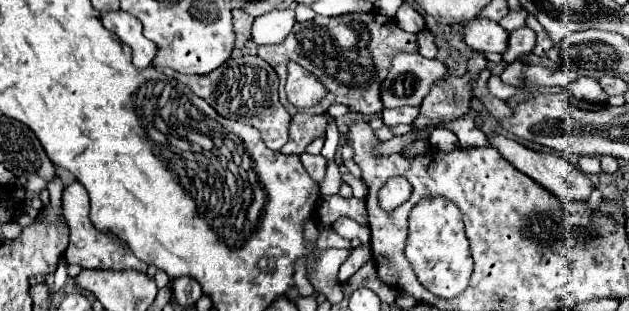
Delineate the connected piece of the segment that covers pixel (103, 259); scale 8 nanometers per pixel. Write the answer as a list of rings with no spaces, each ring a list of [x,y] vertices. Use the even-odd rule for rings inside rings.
[[[73,181],[63,191],[63,217],[69,225],[71,237],[69,247],[65,251],[65,259],[69,265],[81,265],[83,269],[137,269],[147,271],[147,263],[135,257],[135,253],[125,245],[121,239],[117,239],[109,231],[97,231],[93,229],[93,223],[89,221],[89,201],[85,199],[85,187],[81,187],[79,181]]]

